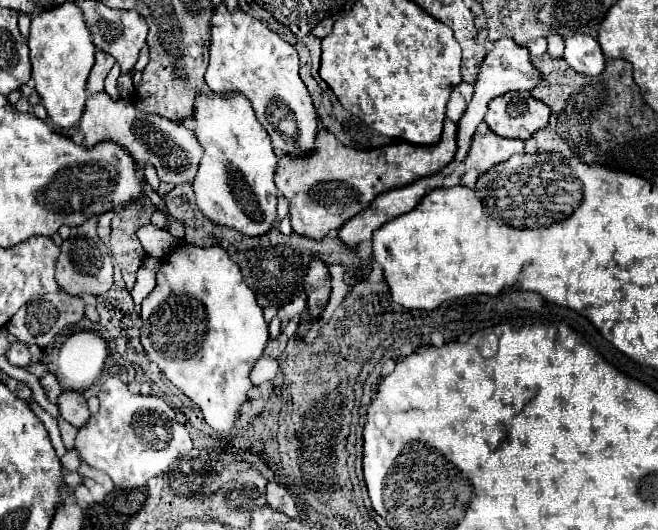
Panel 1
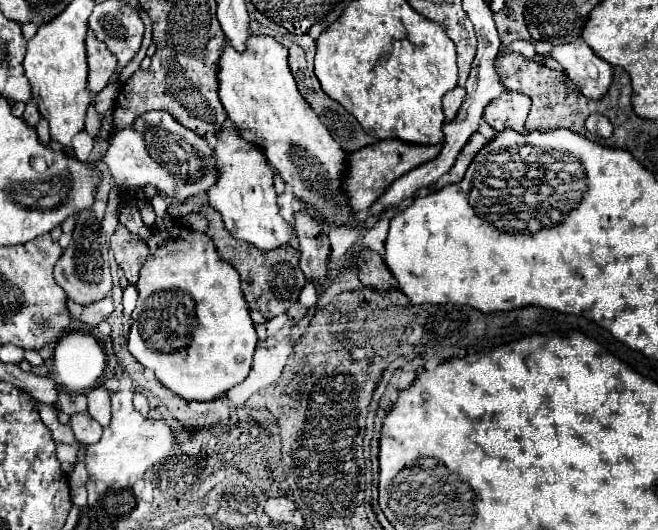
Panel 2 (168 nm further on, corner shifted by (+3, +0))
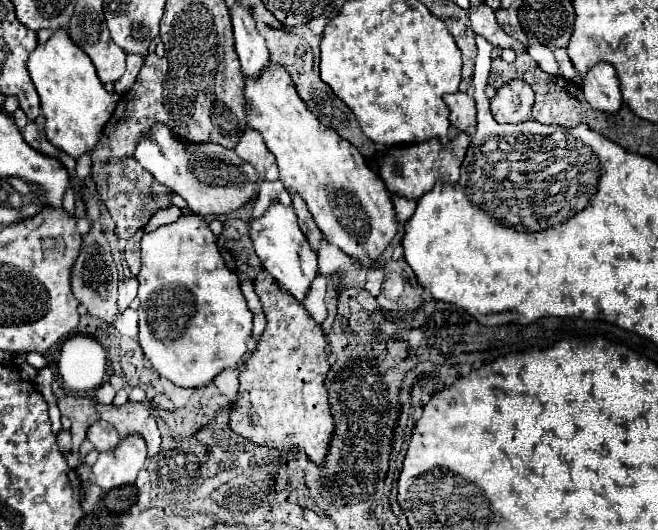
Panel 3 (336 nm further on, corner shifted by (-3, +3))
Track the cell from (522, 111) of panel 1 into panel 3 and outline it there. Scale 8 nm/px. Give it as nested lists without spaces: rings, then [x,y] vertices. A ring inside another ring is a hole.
[[[515,79],[497,89],[491,99],[491,113],[497,123],[523,123],[531,117],[535,95],[527,83]]]

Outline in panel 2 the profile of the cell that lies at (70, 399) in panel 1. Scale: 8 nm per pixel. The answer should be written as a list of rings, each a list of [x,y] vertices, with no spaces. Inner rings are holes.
[[[87,412],[71,416],[71,428],[75,432],[75,438],[85,446],[95,444],[101,438],[101,424],[93,420]]]

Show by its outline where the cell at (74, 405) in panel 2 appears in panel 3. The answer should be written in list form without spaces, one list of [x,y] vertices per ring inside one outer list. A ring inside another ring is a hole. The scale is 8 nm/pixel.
[[[155,399],[153,401],[127,401],[121,407],[115,407],[111,403],[111,405],[97,407],[97,415],[99,419],[111,423],[117,429],[119,437],[129,435],[129,433],[143,435],[149,447],[149,457],[151,457],[159,451],[159,445],[161,445],[159,427],[157,427],[155,417],[151,415],[153,403]]]

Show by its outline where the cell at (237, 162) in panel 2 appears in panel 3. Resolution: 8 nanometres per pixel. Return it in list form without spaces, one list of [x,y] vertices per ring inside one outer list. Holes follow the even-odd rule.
[[[273,201],[269,209],[263,213],[263,217],[249,219],[247,225],[249,225],[251,241],[255,245],[255,253],[261,259],[265,271],[269,271],[285,291],[289,291],[297,301],[301,301],[311,281],[315,279],[317,253],[311,251],[305,235],[301,233],[293,207],[285,207],[283,203]]]

